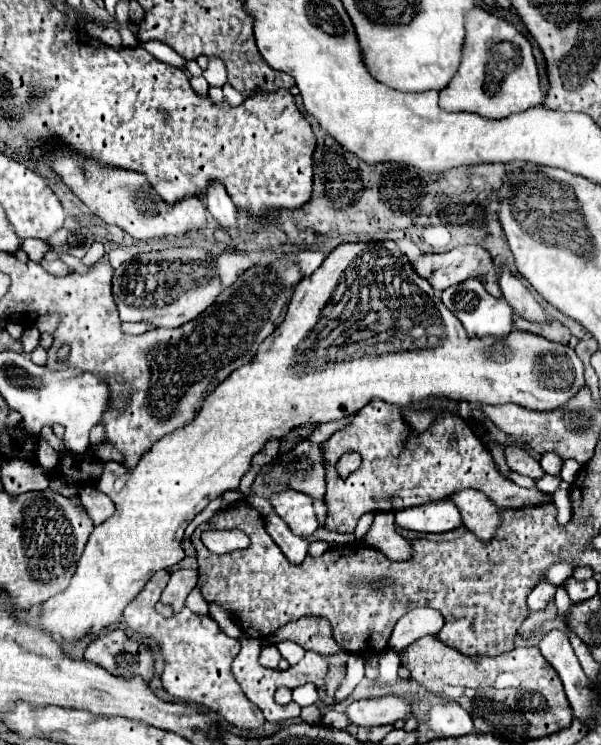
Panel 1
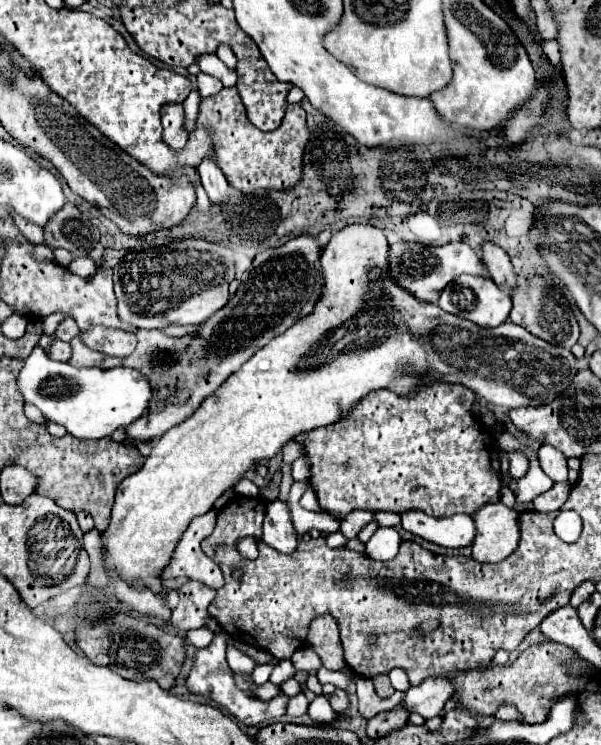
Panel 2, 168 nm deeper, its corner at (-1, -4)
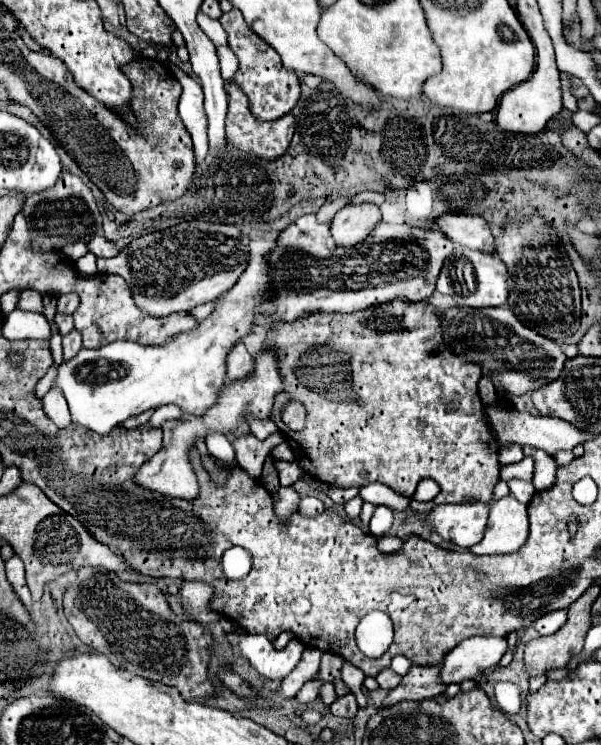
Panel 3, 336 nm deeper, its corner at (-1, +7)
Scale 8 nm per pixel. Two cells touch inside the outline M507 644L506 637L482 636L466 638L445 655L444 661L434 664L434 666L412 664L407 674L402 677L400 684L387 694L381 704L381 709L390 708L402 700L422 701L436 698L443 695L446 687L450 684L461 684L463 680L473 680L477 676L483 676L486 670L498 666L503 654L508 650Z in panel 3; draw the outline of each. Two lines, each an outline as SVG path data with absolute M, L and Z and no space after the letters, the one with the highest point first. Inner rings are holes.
M497 636L472 637L462 640L453 650L445 655L442 667L439 671L439 679L445 686L450 684L461 684L463 680L473 680L477 676L483 676L486 670L498 666L503 654L507 649L507 638Z
M442 662L434 666L412 664L407 674L402 677L400 684L387 694L381 709L390 708L402 700L422 701L443 695L446 686L439 679L441 667Z

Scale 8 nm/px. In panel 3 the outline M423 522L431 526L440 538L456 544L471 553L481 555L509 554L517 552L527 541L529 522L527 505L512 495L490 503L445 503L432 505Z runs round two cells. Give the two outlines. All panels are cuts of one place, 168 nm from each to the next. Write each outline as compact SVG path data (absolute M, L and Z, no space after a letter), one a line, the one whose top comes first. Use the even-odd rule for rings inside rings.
M507 495L490 501L483 539L467 550L478 556L517 552L526 543L528 534L527 505Z
M445 503L432 505L423 522L431 526L440 538L462 549L483 539L490 503Z

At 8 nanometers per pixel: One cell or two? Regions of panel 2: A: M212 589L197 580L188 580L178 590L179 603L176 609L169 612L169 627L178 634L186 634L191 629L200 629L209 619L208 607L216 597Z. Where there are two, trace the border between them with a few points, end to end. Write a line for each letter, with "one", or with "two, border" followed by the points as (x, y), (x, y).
A: one

